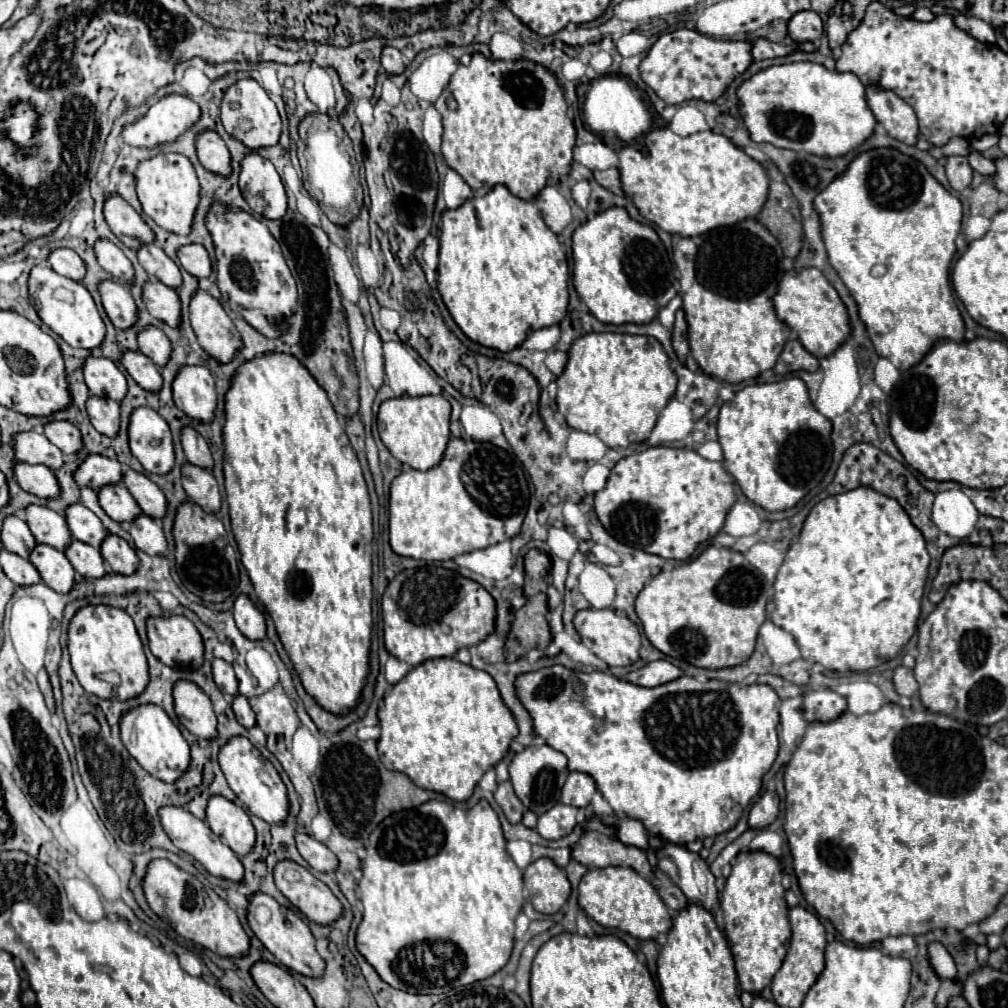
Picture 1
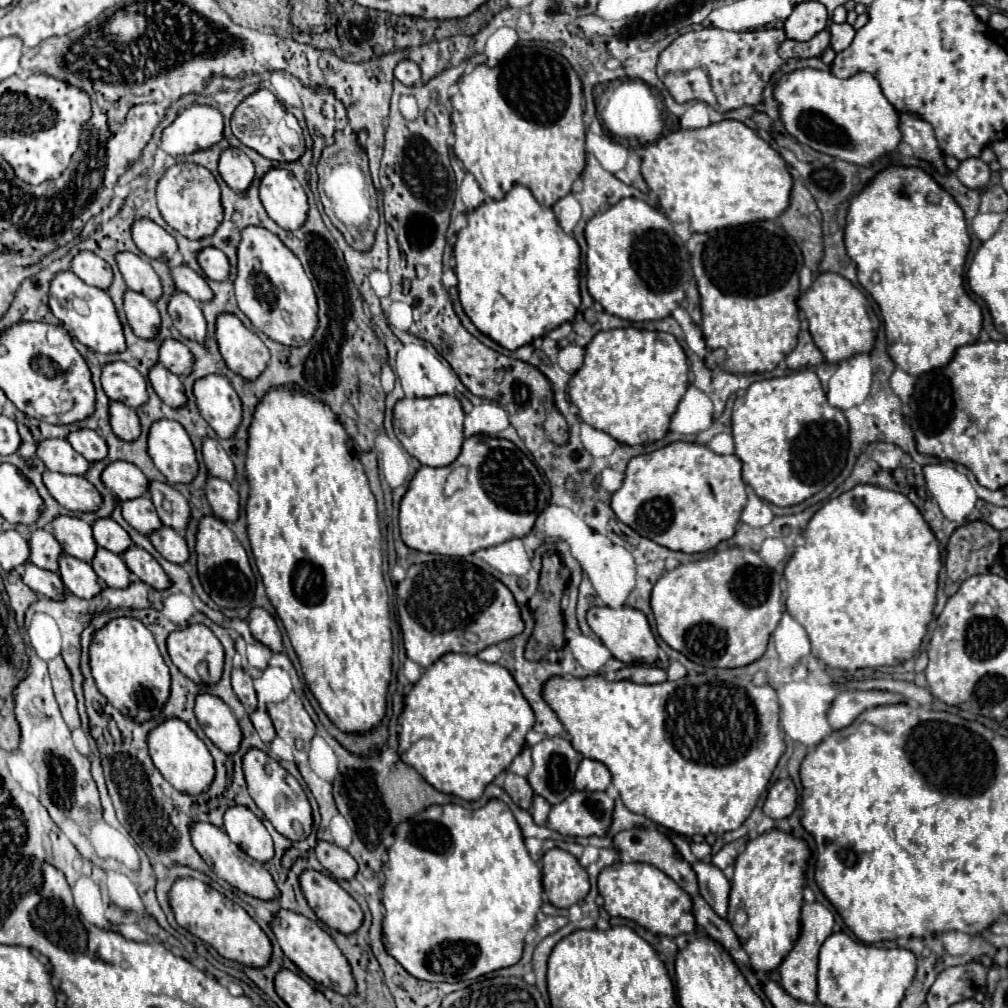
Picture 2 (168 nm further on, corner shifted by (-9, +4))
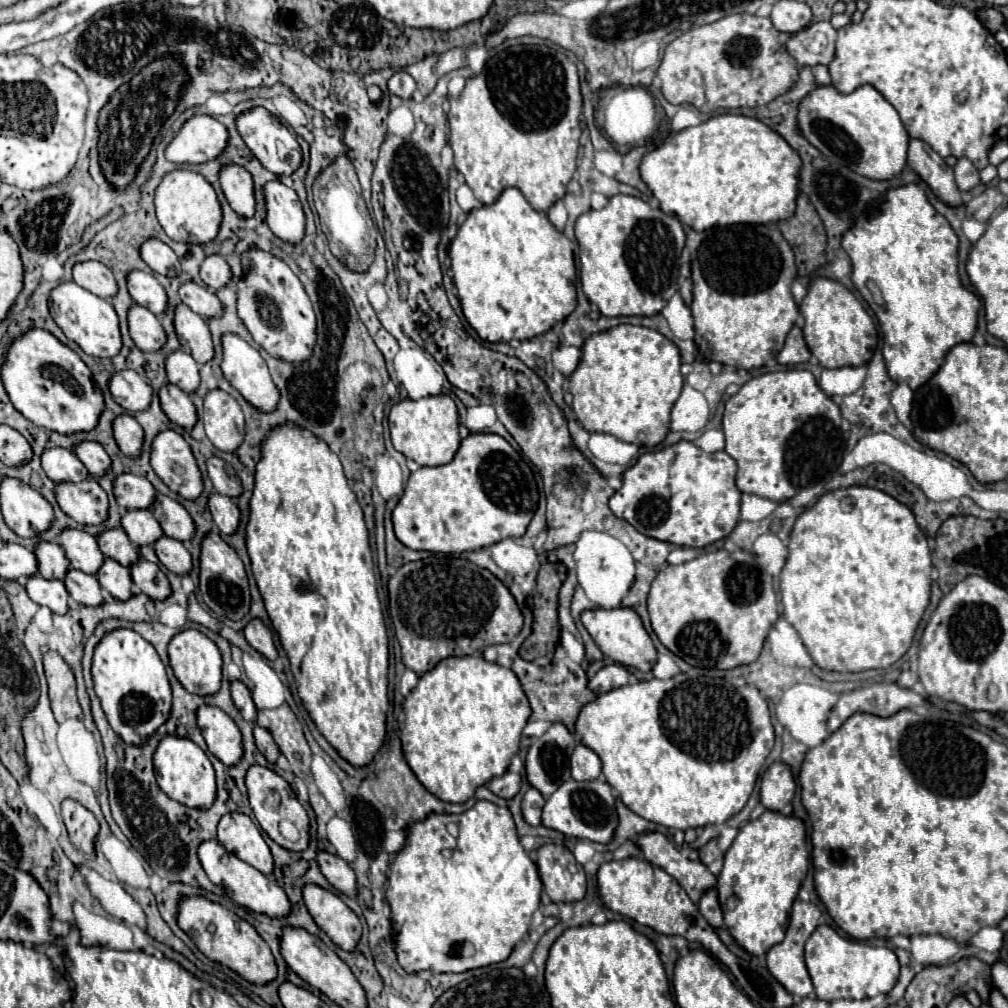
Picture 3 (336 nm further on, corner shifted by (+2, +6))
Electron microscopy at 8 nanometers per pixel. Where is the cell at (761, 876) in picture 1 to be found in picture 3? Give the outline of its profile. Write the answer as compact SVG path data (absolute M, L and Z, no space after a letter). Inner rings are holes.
M765 810L759 818L739 828L737 838L723 858L723 870L717 876L717 892L727 930L749 954L761 956L785 938L791 904L807 876L807 868L807 832L801 818Z

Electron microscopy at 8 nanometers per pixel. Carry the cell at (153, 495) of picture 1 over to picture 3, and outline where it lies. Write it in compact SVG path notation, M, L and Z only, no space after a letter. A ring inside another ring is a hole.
M157 494L157 500L153 504L153 516L161 524L165 536L175 538L179 542L193 538L193 532L195 532L193 518L189 516L189 512L185 512L185 508L177 500Z

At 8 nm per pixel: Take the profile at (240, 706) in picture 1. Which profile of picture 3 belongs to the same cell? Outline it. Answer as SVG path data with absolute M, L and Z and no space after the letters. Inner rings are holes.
M255 726L255 728L253 728L253 734L255 734L255 742L257 742L259 752L261 752L271 764L275 764L277 758L279 758L279 748L277 748L273 736L269 734L269 730L265 730L265 728L261 728L261 726Z

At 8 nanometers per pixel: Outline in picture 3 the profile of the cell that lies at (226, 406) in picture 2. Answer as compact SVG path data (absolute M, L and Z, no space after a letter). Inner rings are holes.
M211 390L205 398L203 424L207 438L221 452L235 452L245 438L245 418L241 406L223 390Z

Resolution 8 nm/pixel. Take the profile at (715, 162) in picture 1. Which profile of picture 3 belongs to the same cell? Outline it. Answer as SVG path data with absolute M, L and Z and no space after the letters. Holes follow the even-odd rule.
M721 114L699 126L681 130L653 152L645 154L641 162L641 178L659 200L659 208L665 214L679 218L681 224L687 224L697 232L703 232L713 226L769 224L793 216L799 196L801 164L797 150L793 150L781 134L773 132L761 120L743 114Z

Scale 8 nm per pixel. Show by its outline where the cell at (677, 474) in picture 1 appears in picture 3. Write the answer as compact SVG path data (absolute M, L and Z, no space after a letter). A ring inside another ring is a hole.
M681 440L659 452L647 452L639 456L637 464L625 472L623 486L609 500L609 506L615 512L615 516L627 520L645 536L671 542L677 546L703 548L721 538L727 538L739 522L741 492L735 486L735 472L737 472L737 462L727 452L707 454L701 448L697 448L693 442Z

